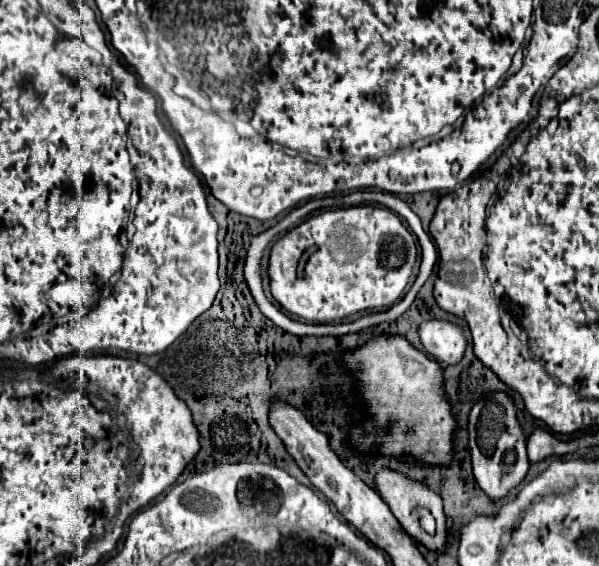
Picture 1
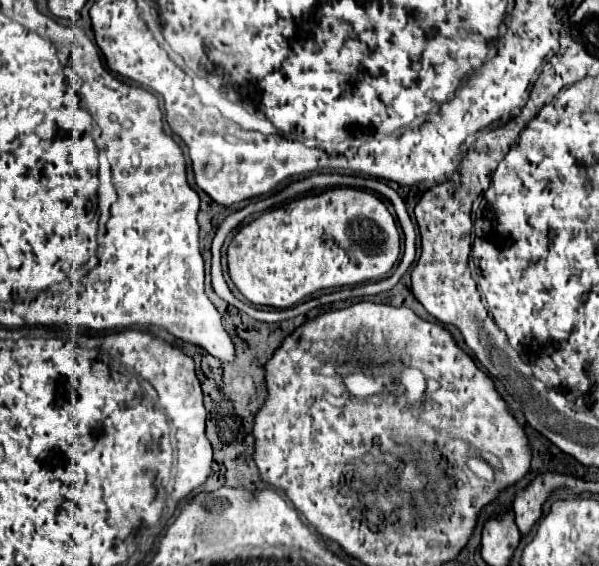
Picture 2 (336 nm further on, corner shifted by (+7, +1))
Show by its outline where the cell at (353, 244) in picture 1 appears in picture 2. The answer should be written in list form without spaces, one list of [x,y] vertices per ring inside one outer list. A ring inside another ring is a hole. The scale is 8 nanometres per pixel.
[[[330,188],[330,190],[324,190],[324,192],[314,194],[314,196],[304,196],[304,198],[292,200],[286,206],[282,206],[282,208],[268,210],[260,218],[256,218],[254,222],[242,226],[240,232],[234,236],[232,244],[228,246],[228,272],[230,272],[230,278],[236,284],[236,288],[252,304],[256,304],[256,306],[272,306],[272,308],[284,310],[284,308],[298,306],[300,302],[304,302],[304,298],[310,298],[312,294],[322,292],[322,290],[336,290],[336,288],[342,288],[342,286],[356,286],[356,284],[366,284],[366,282],[372,282],[372,280],[380,280],[380,278],[384,278],[384,274],[388,274],[392,270],[392,266],[396,264],[398,256],[400,256],[400,234],[398,234],[396,222],[394,222],[392,214],[388,212],[386,204],[376,194],[366,192],[366,190],[358,190],[358,188]]]

